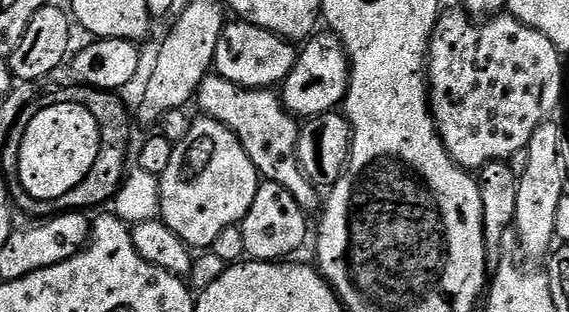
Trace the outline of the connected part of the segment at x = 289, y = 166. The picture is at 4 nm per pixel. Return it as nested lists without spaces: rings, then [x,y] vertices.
[[[220,80],[219,90],[215,93],[215,105],[211,105],[211,81],[200,82],[197,102],[199,101],[199,113],[202,116],[221,123],[245,147],[245,155],[253,163],[253,167],[259,172],[263,181],[281,183],[293,199],[297,199],[297,207],[308,215],[315,215],[321,209],[320,190],[301,171],[297,159],[297,139],[301,128],[300,122],[283,105],[283,98],[274,88],[270,89],[246,89],[235,85],[231,81]]]

